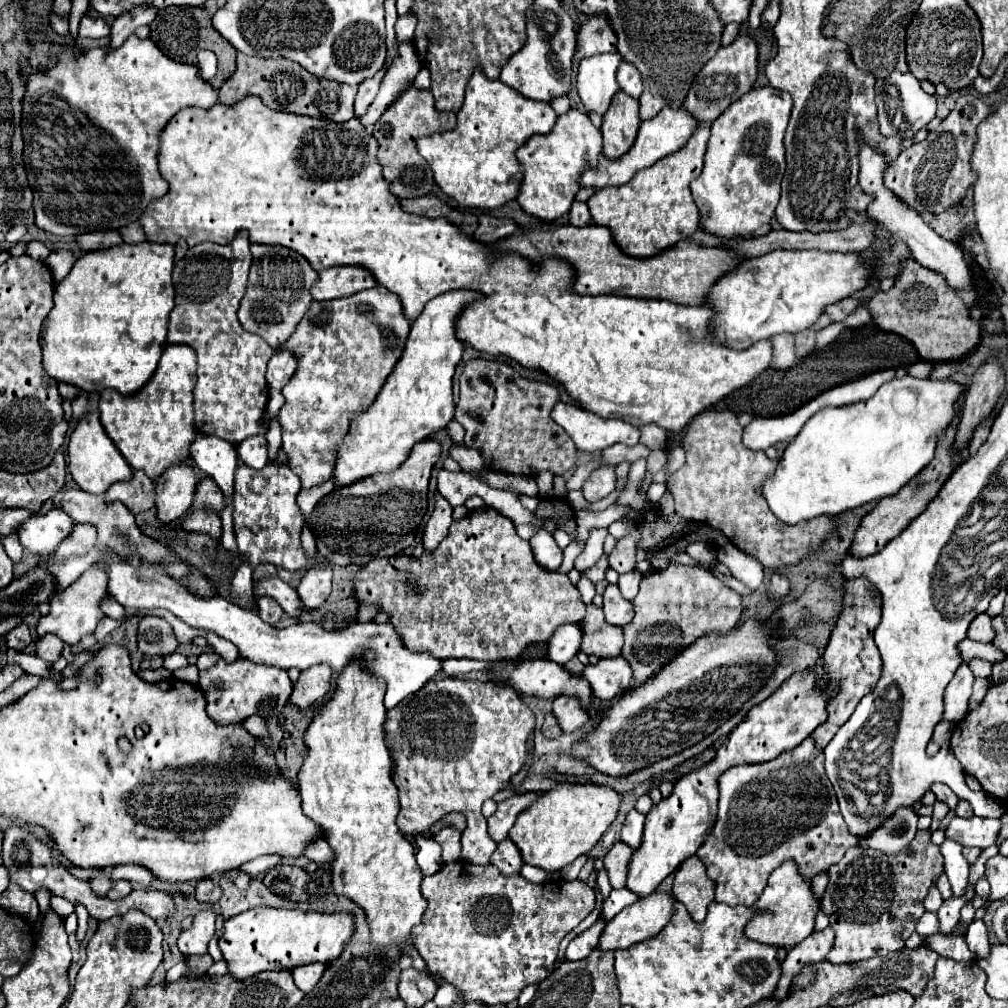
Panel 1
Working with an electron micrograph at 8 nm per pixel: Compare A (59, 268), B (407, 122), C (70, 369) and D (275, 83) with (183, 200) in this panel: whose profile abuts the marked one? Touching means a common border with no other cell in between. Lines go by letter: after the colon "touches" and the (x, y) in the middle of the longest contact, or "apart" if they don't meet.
A: apart
B: touches (382, 168)
C: touches (161, 241)
D: touches (285, 111)

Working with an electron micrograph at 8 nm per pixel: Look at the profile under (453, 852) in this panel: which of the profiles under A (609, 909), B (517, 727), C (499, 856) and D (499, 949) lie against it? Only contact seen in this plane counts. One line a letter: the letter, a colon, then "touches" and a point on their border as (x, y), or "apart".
A: apart
B: touches (460, 845)
C: apart
D: touches (451, 861)

